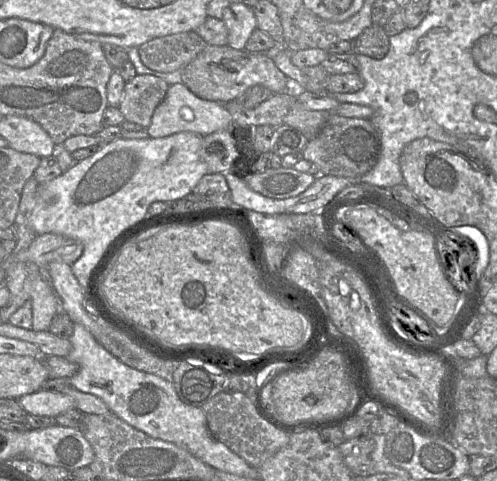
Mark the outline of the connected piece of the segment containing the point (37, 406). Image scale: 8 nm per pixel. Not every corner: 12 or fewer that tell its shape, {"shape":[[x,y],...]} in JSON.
{"shape":[[39,390],[18,399],[32,415],[56,417],[74,407],[61,392]]}

